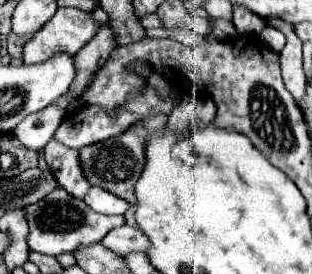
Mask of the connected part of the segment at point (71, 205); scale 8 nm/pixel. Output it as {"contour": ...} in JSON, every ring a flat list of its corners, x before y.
{"contour":[[56,187,54,193,46,195,46,199,40,199,38,203,26,205,24,211,26,211,28,227,30,227,28,247,38,251,38,253,46,253,46,255,60,255,60,253,66,253,66,251,72,253,80,245,98,243,110,229,124,223,122,215,110,217,110,215,94,213,82,199,74,199,62,187]]}

